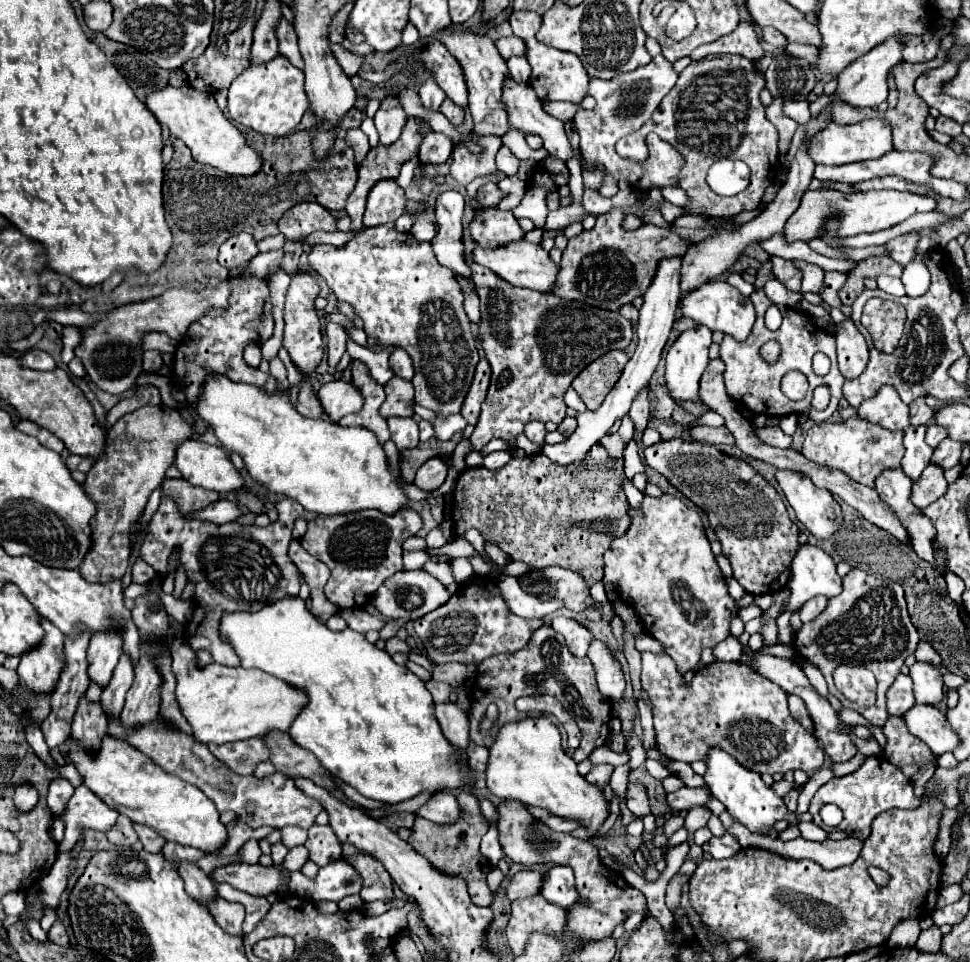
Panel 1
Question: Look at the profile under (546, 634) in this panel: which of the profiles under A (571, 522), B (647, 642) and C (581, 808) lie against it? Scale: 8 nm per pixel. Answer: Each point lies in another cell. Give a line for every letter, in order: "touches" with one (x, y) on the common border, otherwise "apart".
A: apart
B: apart
C: touches (504, 725)

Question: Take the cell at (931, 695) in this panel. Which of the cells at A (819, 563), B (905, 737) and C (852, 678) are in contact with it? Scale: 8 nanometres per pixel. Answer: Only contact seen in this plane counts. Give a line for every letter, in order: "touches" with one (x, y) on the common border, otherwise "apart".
A: apart
B: apart
C: apart

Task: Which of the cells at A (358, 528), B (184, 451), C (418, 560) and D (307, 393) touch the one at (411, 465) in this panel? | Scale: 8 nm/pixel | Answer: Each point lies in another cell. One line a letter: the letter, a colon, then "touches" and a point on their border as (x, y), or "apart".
A: apart
B: apart
C: apart
D: apart

